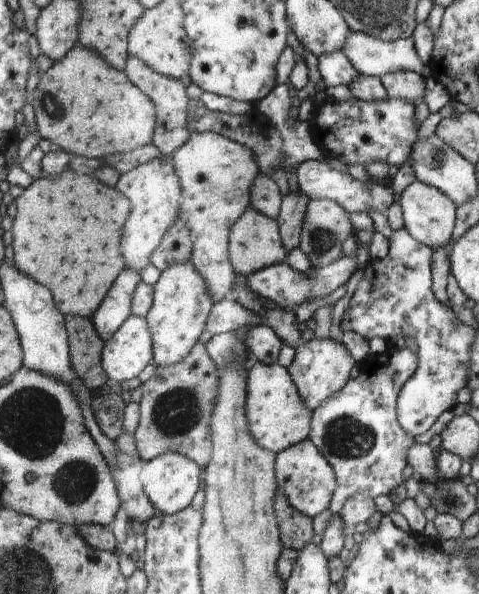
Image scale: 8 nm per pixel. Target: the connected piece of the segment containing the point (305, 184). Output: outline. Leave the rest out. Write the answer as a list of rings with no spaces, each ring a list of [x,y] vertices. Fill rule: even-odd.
[[[329,159],[307,160],[298,166],[296,179],[298,179],[299,191],[306,195],[309,200],[324,199],[338,203],[348,212],[366,212],[377,210],[380,213],[386,208],[390,208],[397,200],[398,196],[393,196],[393,189],[390,184],[374,185],[369,181],[366,183],[354,180],[350,175],[342,175],[329,165]]]

